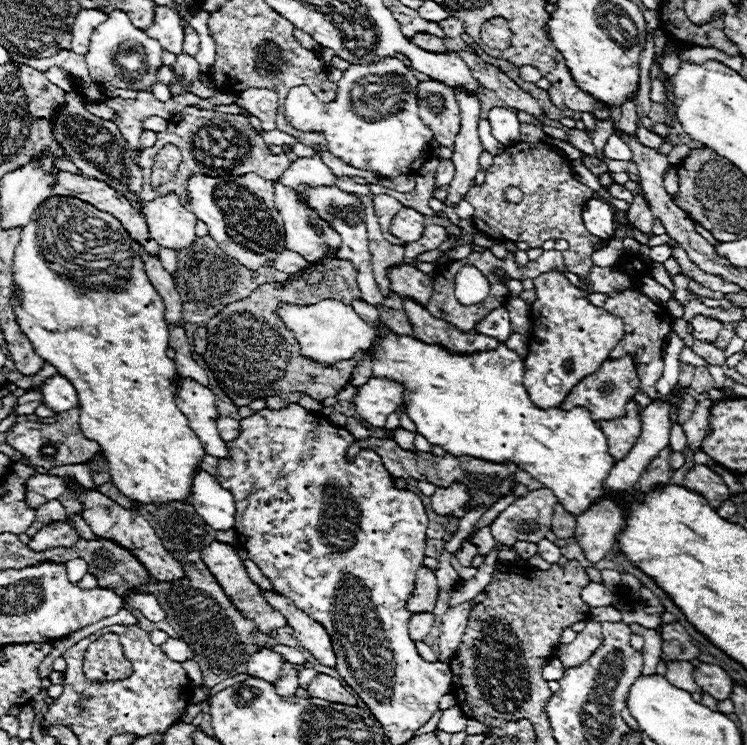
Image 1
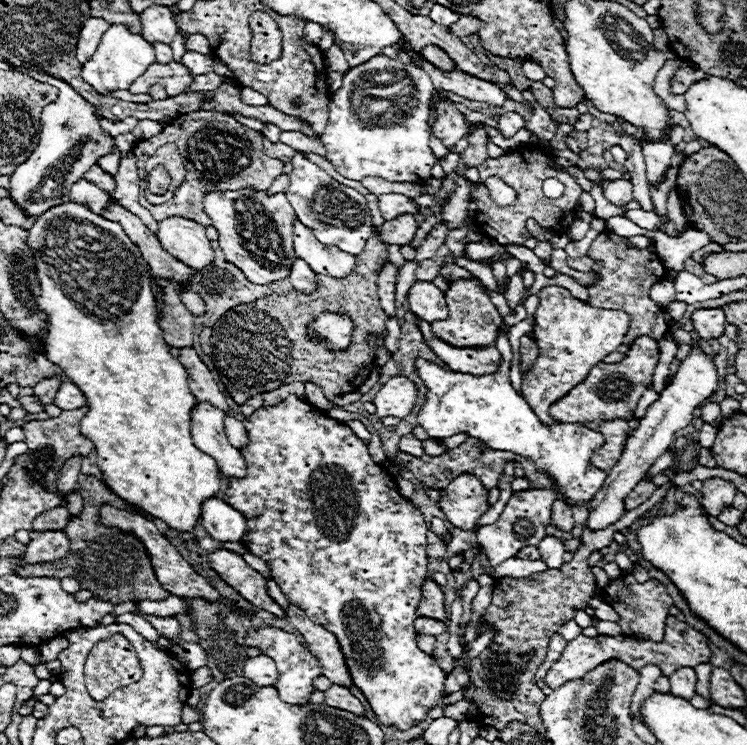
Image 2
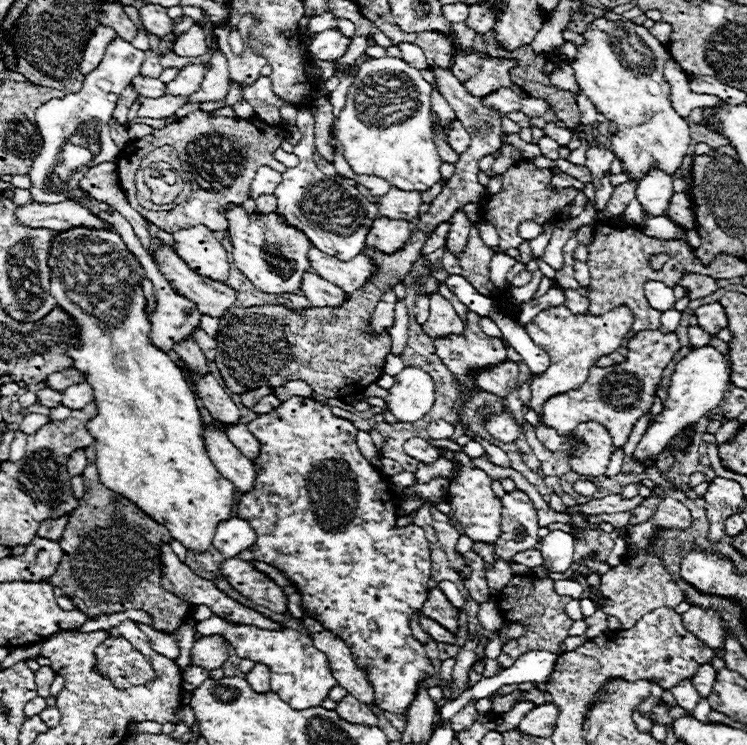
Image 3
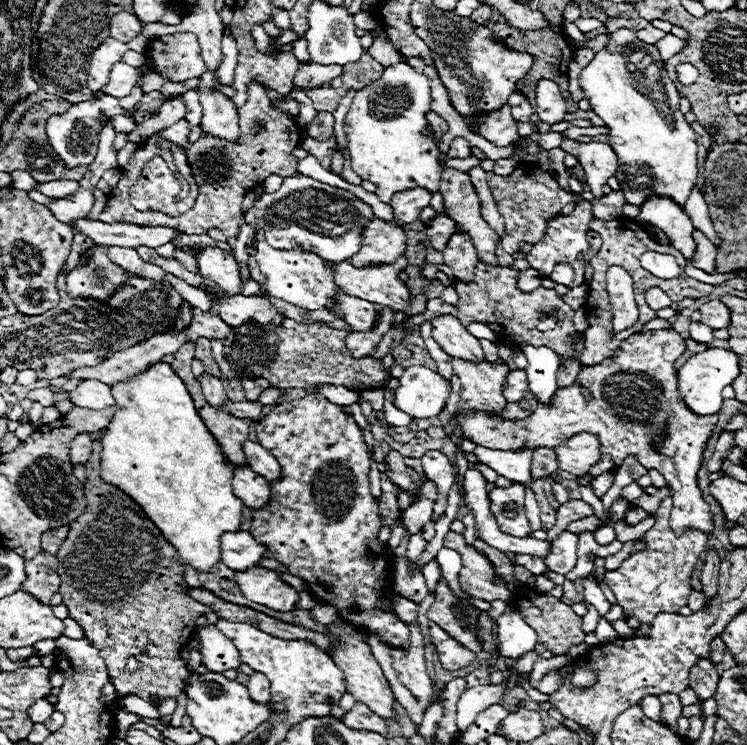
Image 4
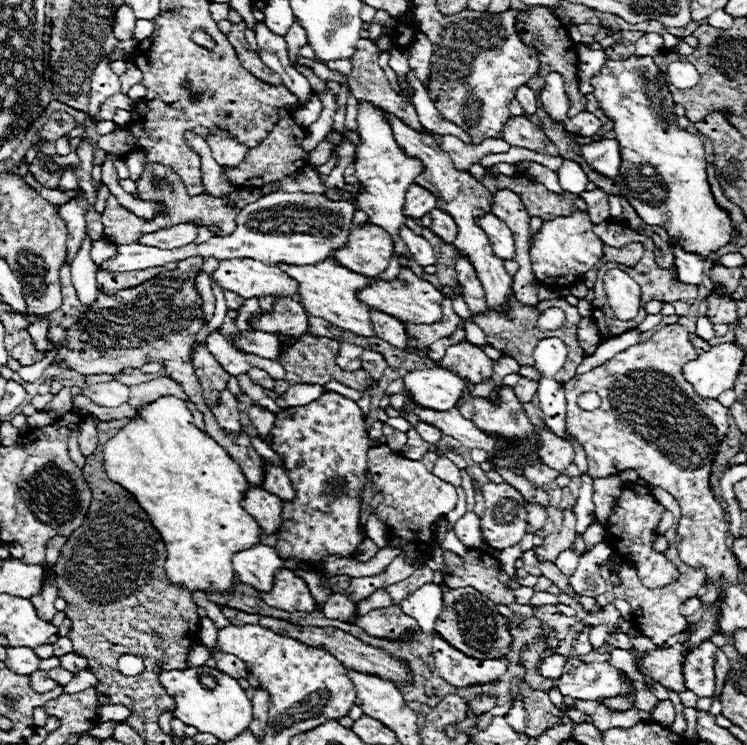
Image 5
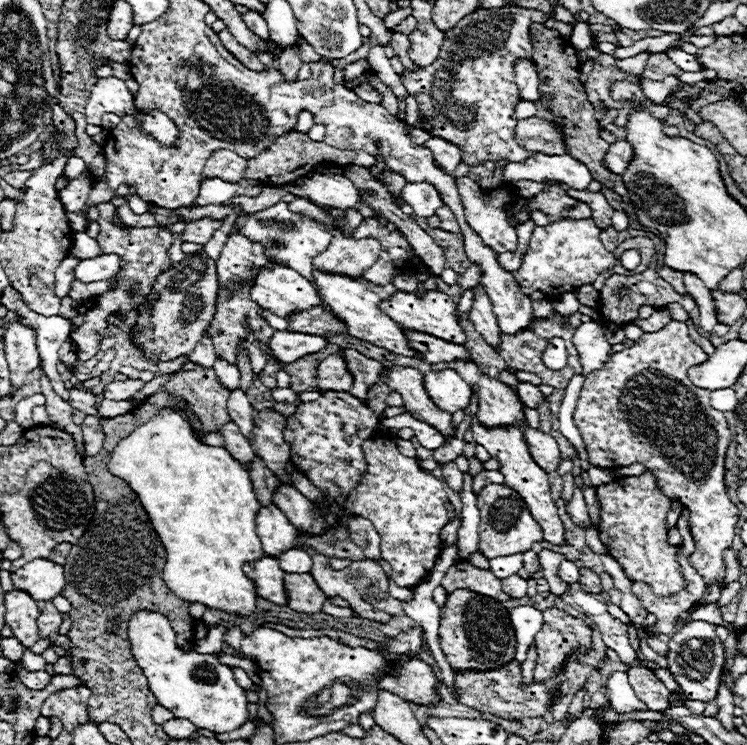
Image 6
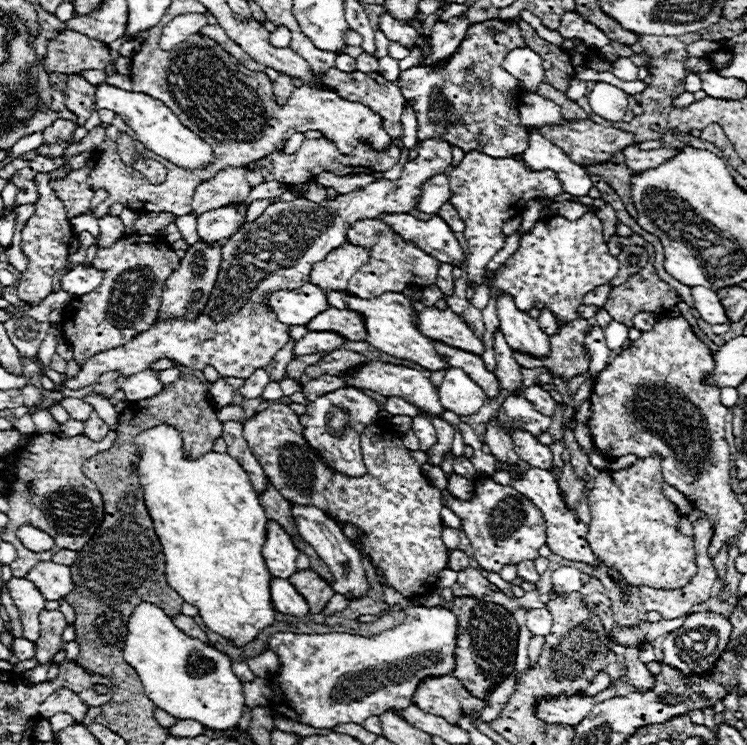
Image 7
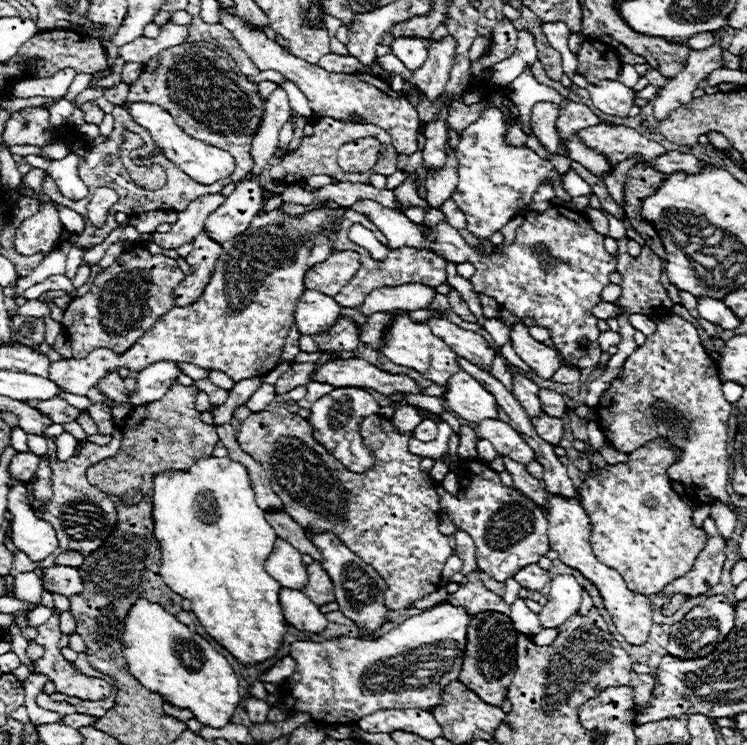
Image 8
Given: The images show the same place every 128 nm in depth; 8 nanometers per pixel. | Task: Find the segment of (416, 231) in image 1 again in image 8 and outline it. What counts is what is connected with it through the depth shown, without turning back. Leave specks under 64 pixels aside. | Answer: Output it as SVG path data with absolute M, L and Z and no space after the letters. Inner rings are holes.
M342 250L330 254L324 262L312 266L310 272L306 272L306 288L318 290L326 296L336 296L346 282L358 272L360 266L360 254L354 250Z

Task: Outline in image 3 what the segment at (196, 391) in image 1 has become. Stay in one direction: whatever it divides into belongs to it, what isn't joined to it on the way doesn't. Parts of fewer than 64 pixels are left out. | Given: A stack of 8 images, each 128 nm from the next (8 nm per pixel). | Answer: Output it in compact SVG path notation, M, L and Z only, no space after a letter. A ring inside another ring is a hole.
M204 422L204 444L206 454L210 456L210 460L224 478L230 480L238 492L250 490L250 486L254 484L254 466L250 458L246 458L220 428L208 426L206 422Z

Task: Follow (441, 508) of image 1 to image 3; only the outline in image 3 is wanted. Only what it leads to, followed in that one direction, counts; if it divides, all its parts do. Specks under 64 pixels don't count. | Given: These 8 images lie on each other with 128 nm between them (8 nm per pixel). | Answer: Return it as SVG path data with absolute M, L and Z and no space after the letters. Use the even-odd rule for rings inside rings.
M462 468L458 472L458 476L450 482L448 494L446 494L446 502L450 504L456 522L462 526L462 530L466 532L468 538L472 538L474 542L494 542L500 534L500 498L496 498L496 494L490 488L490 478L486 472L478 470L478 468Z

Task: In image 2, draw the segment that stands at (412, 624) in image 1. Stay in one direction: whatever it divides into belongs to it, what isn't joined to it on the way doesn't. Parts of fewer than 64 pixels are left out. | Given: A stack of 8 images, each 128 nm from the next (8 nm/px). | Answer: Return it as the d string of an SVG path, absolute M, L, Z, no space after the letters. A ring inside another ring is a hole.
M416 618L414 630L416 630L416 634L440 636L446 630L446 626L442 622L438 622L438 620L432 620L432 618Z

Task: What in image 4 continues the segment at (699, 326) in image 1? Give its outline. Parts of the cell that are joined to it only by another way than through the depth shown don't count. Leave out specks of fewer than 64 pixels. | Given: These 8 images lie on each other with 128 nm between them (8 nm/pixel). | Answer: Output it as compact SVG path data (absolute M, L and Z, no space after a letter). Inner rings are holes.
M712 300L708 304L700 306L700 314L702 314L702 324L710 326L712 330L716 328L728 328L730 322L730 310L720 302L720 300Z

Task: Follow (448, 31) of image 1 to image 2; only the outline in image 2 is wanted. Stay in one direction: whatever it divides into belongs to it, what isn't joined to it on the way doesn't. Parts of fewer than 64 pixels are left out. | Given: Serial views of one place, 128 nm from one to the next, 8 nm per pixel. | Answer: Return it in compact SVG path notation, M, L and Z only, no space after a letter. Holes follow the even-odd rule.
M460 16L458 22L454 22L454 24L450 26L450 32L452 32L454 36L462 38L462 36L468 36L468 34L476 34L478 28L480 28L480 24L478 24L476 18L472 18L472 16Z

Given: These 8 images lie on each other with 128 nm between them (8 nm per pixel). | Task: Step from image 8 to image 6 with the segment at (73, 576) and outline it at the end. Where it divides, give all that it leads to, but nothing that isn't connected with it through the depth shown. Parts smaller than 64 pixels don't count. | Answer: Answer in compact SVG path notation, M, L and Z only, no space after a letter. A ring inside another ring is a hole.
M36 558L28 562L18 572L12 572L14 590L28 592L34 600L52 600L60 596L66 580L60 564L54 564L46 558Z

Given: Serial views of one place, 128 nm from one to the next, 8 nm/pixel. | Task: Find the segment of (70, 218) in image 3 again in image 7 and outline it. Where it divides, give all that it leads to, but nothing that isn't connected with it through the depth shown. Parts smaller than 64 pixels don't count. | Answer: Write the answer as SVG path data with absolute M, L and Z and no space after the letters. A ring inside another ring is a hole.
M224 206L218 210L208 210L198 216L196 232L202 242L214 242L220 238L230 238L240 222L244 220L244 212L238 212L242 206Z

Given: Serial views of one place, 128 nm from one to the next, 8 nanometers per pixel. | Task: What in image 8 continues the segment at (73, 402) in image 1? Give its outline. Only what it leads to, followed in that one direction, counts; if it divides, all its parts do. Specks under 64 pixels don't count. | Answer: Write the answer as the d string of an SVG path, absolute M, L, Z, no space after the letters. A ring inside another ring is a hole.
M156 362L148 366L146 370L136 374L136 390L128 394L130 402L138 406L162 398L168 392L168 388L174 384L178 374L180 370L176 368L174 362Z

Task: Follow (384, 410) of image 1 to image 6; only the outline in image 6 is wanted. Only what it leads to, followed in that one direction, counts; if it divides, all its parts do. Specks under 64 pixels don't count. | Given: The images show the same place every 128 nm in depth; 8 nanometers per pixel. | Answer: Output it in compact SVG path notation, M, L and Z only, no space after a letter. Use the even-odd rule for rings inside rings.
M440 370L440 372L428 372L424 374L424 388L430 396L430 400L450 414L454 414L460 408L468 408L472 388L466 384L456 370Z

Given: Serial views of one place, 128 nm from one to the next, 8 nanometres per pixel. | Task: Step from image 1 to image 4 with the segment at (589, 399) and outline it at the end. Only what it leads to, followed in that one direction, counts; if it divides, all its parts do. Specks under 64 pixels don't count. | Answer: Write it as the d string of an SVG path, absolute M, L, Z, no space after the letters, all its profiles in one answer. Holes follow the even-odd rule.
M648 330L648 332L638 332L632 334L626 342L622 342L622 346L614 352L614 356L598 366L586 366L586 370L582 370L580 378L578 378L578 386L568 386L566 390L558 390L552 396L552 406L546 404L538 404L536 410L520 422L508 422L508 420L500 420L500 418L490 418L488 414L472 414L466 412L466 416L456 414L460 428L466 434L466 440L472 440L474 444L480 446L488 446L488 448L496 448L496 450L518 450L520 446L560 446L566 438L578 434L580 430L592 430L592 434L598 434L600 442L602 442L602 458L596 466L592 466L590 476L600 476L602 472L610 472L616 470L616 466L622 464L622 460L628 454L634 454L638 458L638 462L642 466L656 468L662 472L662 476L666 478L666 482L672 488L672 498L674 498L674 512L670 516L670 526L678 526L678 530L686 530L686 528L698 528L704 534L712 532L712 518L710 518L710 508L708 504L702 500L700 488L696 484L696 472L702 464L702 452L706 446L706 440L710 438L712 428L718 422L718 416L696 416L694 412L690 412L686 408L686 404L678 398L678 378L674 372L674 362L684 354L686 350L686 340L676 332L676 330ZM580 388L586 388L592 392L592 400L586 402L586 398L582 396ZM668 422L668 438L654 450L650 450L648 442L650 442L650 434L658 434L662 430L662 426Z

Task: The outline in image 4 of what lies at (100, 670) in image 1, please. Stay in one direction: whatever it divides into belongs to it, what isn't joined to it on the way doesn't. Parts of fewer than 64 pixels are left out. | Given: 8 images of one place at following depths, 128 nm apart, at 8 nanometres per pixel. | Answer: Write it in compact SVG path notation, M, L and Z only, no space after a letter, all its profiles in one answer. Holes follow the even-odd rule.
M94 442L92 450L94 450L94 452L92 452L90 460L84 464L84 468L86 468L86 486L84 486L86 508L84 508L82 516L80 516L76 522L70 524L68 538L64 540L64 544L62 544L60 550L58 550L58 560L60 560L60 566L58 566L60 588L58 588L58 592L60 592L64 604L66 604L68 610L70 610L70 618L74 618L74 620L84 628L84 636L86 636L90 642L94 642L94 648L96 648L96 650L100 650L100 654L102 654L102 658L104 658L104 662L106 662L106 668L108 668L110 672L124 672L124 674L110 674L110 682L116 686L118 694L122 694L122 696L140 696L140 698L144 698L146 702L156 704L156 702L150 700L150 696L158 696L160 702L162 702L164 698L176 698L176 696L184 690L186 664L184 664L182 660L178 660L178 650L180 650L182 646L186 646L186 644L192 640L192 636L194 636L194 632L196 632L196 626L194 626L194 624L196 624L196 618L202 616L204 612L208 612L210 608L204 606L204 604L200 604L200 602L196 602L196 600L192 600L190 596L186 596L186 594L182 592L184 572L182 572L182 566L180 566L180 564L176 562L176 558L174 558L174 556L176 556L176 554L174 554L174 548L170 546L170 542L164 538L164 534L154 526L154 522L150 522L150 518L144 514L144 510L142 510L130 496L126 496L126 494L124 494L122 490L118 490L116 486L110 486L110 484L102 482L102 478L100 478L100 442ZM130 656L134 656L134 658L140 662L140 668L138 668L136 672L128 672L128 670L124 668L124 666L126 666L126 660L128 660Z

